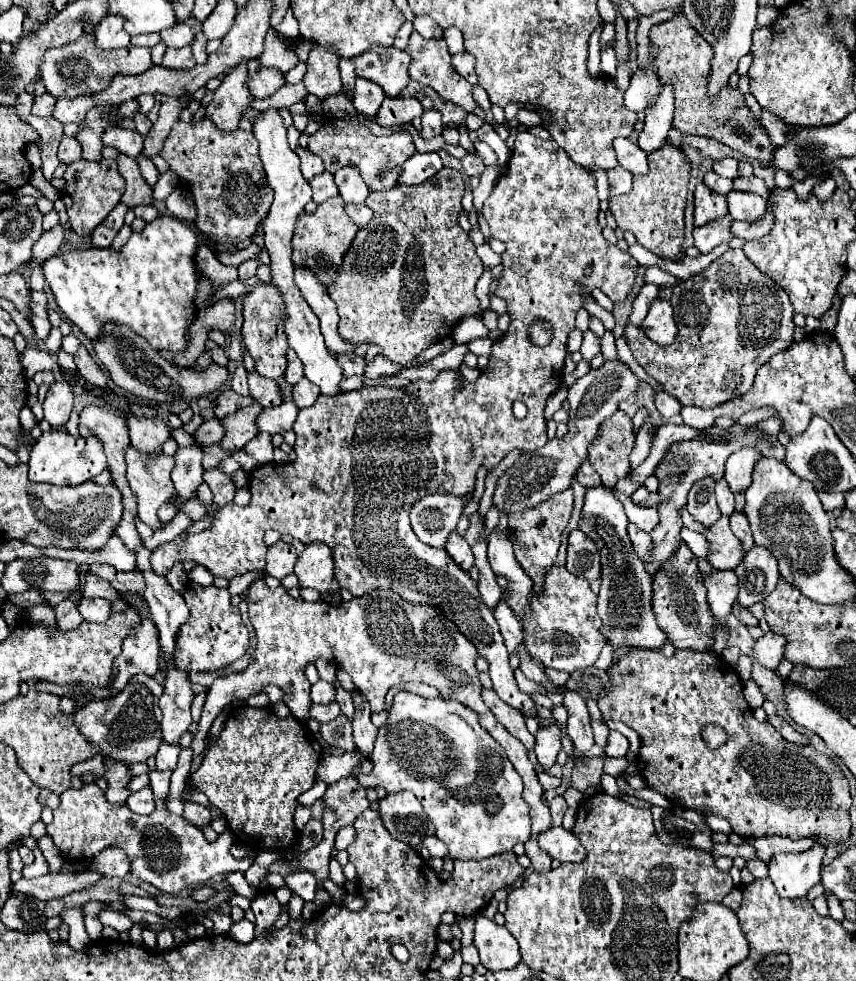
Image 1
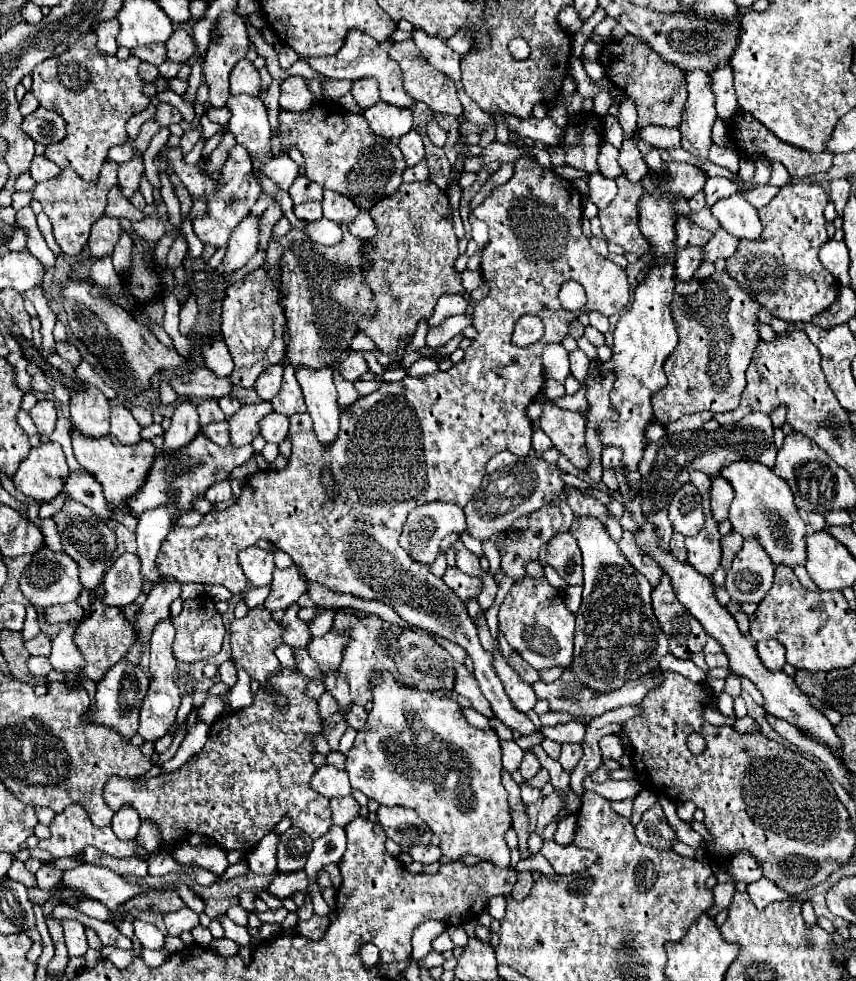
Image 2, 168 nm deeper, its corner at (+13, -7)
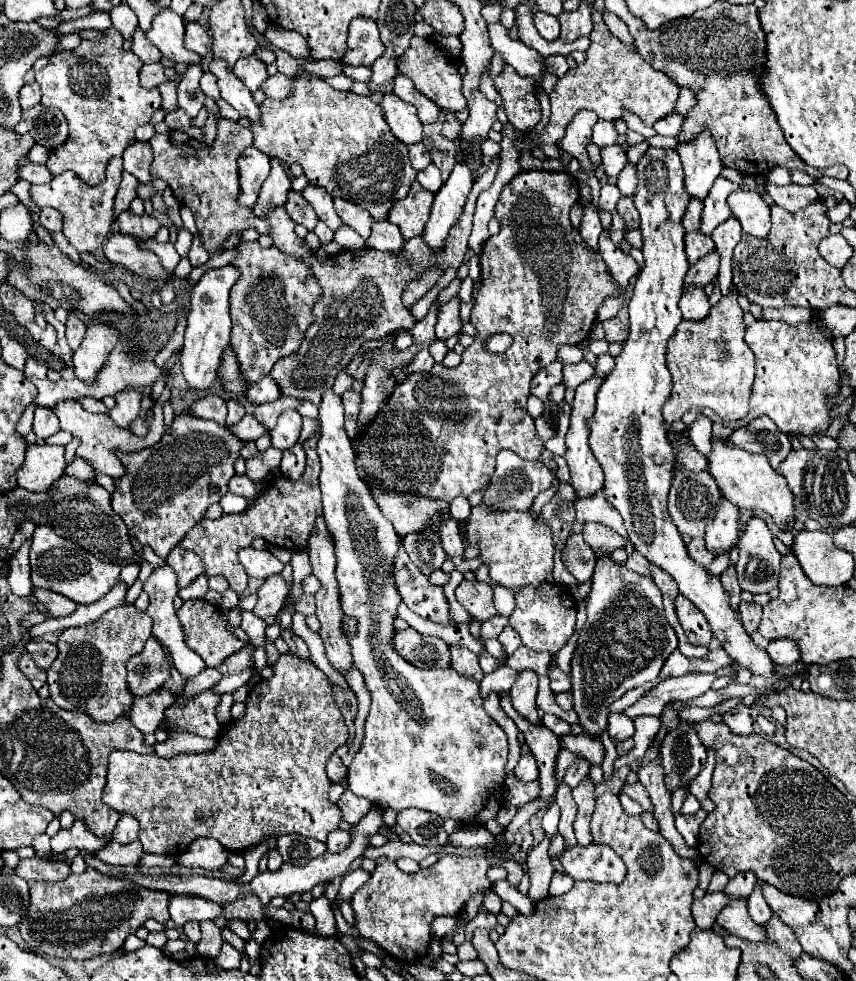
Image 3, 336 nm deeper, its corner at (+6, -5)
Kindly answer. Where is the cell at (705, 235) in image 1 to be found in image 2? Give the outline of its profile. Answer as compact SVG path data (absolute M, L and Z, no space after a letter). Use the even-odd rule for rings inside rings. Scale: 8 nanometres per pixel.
M692 246L692 248L680 248L676 252L676 276L680 280L690 280L698 266L702 264L704 258L704 248L702 246Z

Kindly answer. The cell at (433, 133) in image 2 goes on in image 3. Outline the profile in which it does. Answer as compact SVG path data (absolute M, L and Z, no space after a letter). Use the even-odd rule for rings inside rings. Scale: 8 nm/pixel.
M453 112L445 114L445 124L443 124L443 134L451 140L461 140L461 122L455 118Z

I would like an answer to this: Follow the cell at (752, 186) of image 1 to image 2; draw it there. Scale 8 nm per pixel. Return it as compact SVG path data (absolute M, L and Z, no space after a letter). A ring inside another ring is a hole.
M758 186L758 188L752 188L752 190L748 190L748 192L742 192L744 194L744 198L754 206L754 208L764 208L772 198L774 198L774 194L778 194L778 186Z

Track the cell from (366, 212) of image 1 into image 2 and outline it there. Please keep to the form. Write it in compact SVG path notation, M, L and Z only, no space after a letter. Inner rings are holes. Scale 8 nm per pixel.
M364 210L362 214L358 214L358 216L348 224L348 228L350 228L350 234L356 236L356 238L360 238L360 240L368 240L368 238L372 238L372 236L376 234L374 222L372 222L372 218L370 218L370 214L368 214L366 210Z

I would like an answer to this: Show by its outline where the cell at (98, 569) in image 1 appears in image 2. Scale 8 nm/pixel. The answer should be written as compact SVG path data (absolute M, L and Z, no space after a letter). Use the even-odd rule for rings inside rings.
M68 500L64 504L64 508L54 514L58 532L62 534L62 546L66 548L66 554L76 560L76 564L80 566L80 584L86 590L96 590L102 584L102 578L106 574L106 562L112 556L112 552L116 550L116 538L114 532L106 526L106 522L100 522L88 506Z

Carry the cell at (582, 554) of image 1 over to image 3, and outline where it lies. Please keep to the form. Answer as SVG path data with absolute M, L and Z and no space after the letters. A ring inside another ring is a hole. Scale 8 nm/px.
M571 534L565 540L565 546L561 550L561 558L565 568L579 580L579 582L587 582L593 576L593 568L597 562L595 552L591 552L591 546L579 536L579 534Z

